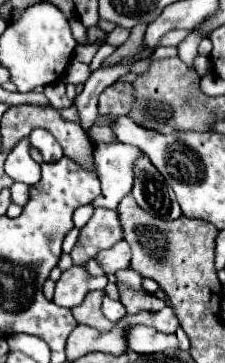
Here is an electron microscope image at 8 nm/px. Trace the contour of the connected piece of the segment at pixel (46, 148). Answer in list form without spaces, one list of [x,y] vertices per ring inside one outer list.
[[[35,129],[31,133],[31,137],[29,137],[29,143],[31,143],[31,147],[35,147],[43,155],[43,161],[45,163],[53,163],[53,161],[59,161],[63,157],[61,145],[45,129]]]

